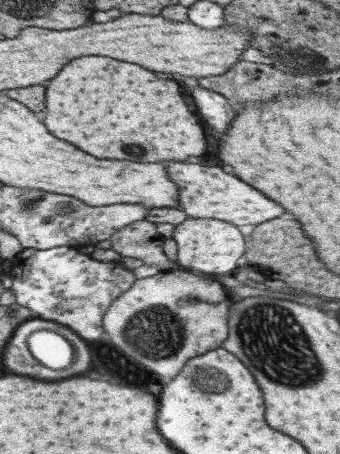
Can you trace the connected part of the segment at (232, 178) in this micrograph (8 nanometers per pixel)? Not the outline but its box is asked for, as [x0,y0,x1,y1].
[166,162,284,227]

